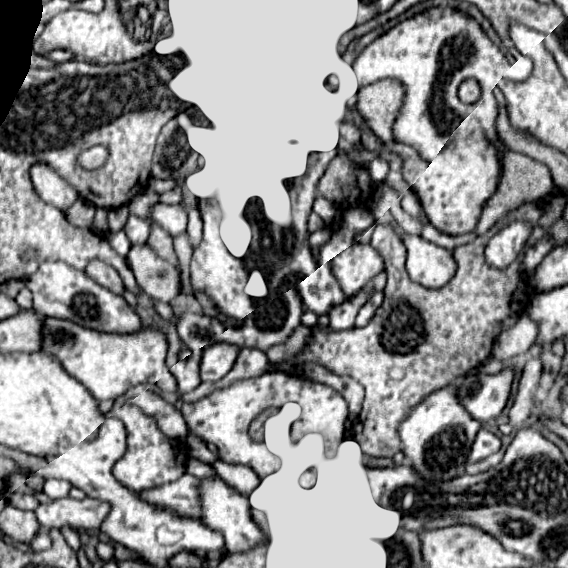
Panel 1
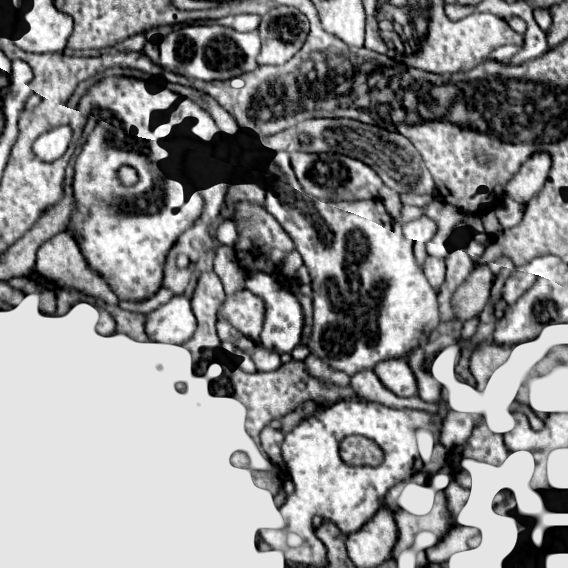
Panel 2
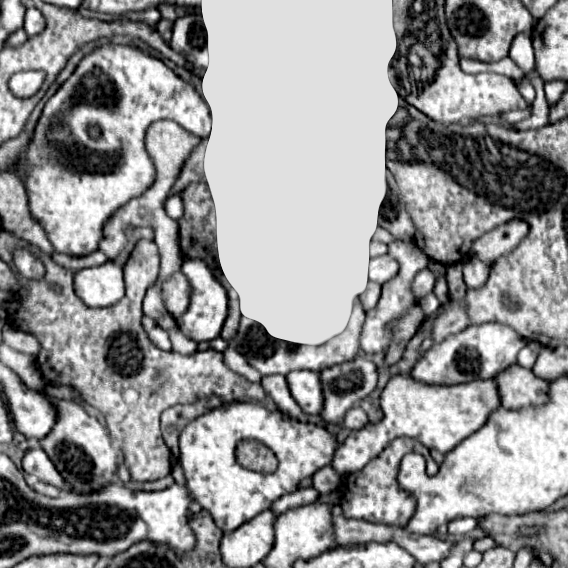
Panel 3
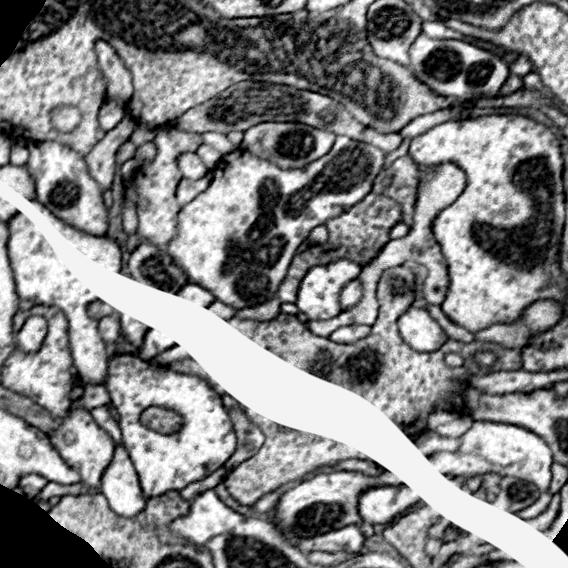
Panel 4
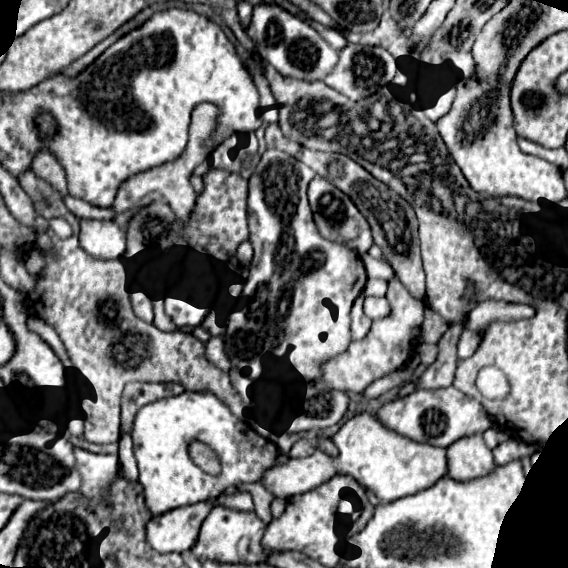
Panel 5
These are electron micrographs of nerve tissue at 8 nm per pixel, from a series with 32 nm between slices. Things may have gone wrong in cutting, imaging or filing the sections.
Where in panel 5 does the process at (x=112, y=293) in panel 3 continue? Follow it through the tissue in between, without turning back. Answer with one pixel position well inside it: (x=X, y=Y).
(x=104, y=240)

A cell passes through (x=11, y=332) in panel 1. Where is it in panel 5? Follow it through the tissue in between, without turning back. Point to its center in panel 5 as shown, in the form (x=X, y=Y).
(x=469, y=460)

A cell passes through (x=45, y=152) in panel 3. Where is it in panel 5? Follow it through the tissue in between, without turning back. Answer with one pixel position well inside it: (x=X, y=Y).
(x=131, y=110)

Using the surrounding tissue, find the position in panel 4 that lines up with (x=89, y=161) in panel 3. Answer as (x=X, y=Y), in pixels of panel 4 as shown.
(x=494, y=240)

